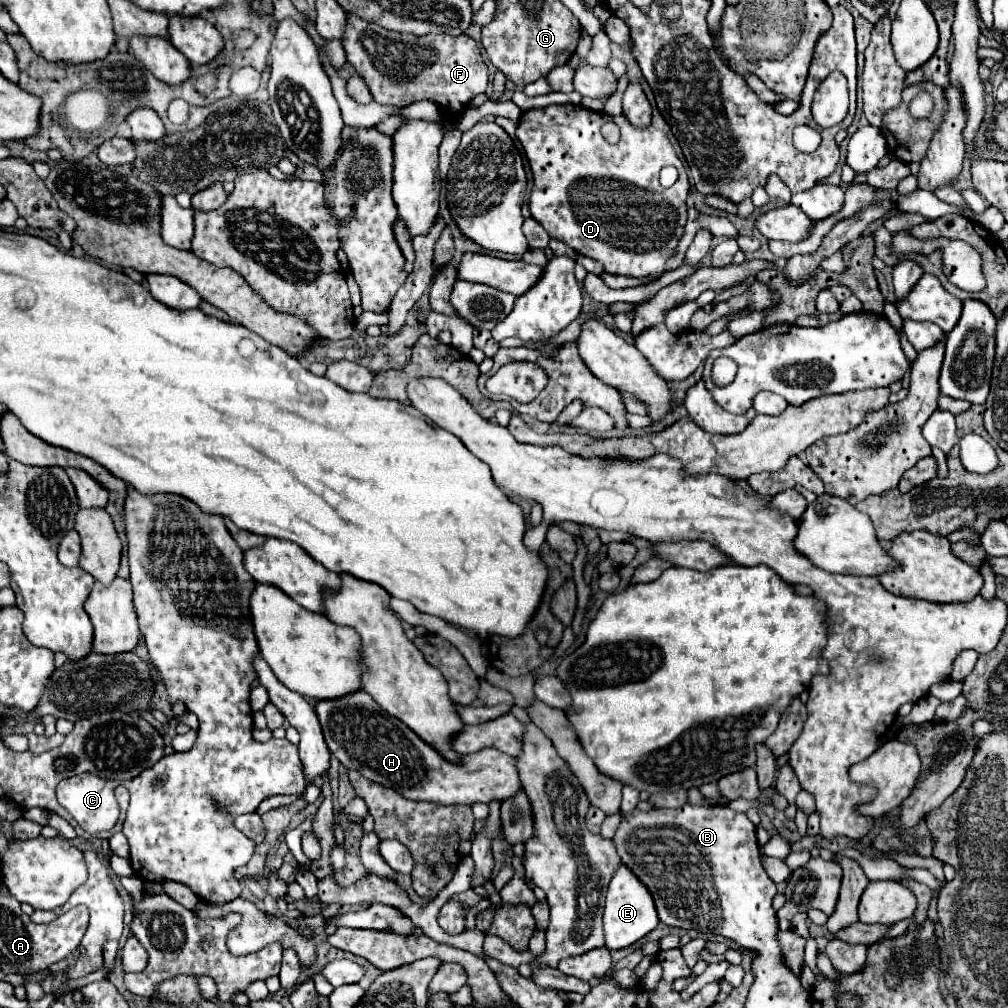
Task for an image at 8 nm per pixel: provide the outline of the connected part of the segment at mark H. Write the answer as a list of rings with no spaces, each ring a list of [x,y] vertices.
[[[355,692],[347,698],[319,702],[315,706],[325,742],[333,756],[345,766],[359,770],[367,780],[391,786],[409,800],[437,804],[475,804],[513,798],[521,790],[517,762],[495,748],[479,750],[463,756],[461,764],[451,764],[439,758],[439,752],[411,732],[395,716],[389,716],[367,692]]]

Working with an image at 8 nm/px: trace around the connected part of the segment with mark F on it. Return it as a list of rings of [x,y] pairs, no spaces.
[[[347,16],[343,38],[347,62],[365,80],[377,104],[403,108],[417,100],[435,102],[449,118],[457,118],[477,94],[487,90],[489,70],[473,38],[449,34],[399,34]]]

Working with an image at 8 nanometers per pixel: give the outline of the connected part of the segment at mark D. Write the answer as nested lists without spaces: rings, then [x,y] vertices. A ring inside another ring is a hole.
[[[551,104],[523,112],[517,124],[517,138],[535,178],[529,204],[531,218],[537,220],[551,238],[565,242],[577,254],[599,260],[609,274],[643,278],[663,272],[667,258],[675,252],[683,236],[689,192],[685,168],[665,132],[653,126],[649,126],[649,130],[635,130],[623,116],[609,116],[575,104]],[[605,122],[615,122],[621,128],[621,140],[617,144],[607,144],[603,140],[601,126]],[[665,166],[675,166],[679,170],[679,180],[671,188],[659,184],[659,172]]]

